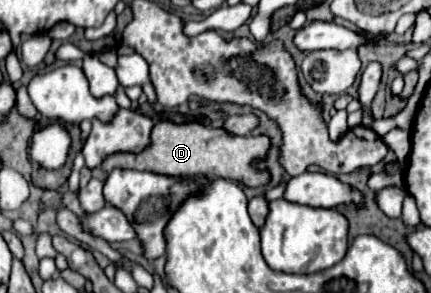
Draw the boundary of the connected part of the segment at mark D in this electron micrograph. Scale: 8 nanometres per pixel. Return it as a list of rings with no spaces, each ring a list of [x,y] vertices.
[[[160,120],[154,125],[150,135],[150,149],[142,153],[112,153],[102,161],[102,171],[112,171],[116,167],[122,169],[138,169],[138,171],[154,171],[164,175],[206,175],[206,177],[222,177],[240,181],[248,187],[258,187],[268,181],[268,175],[256,173],[250,163],[254,159],[264,157],[270,141],[268,137],[236,137],[226,133],[222,128],[213,128],[199,121],[176,124],[168,120]]]

